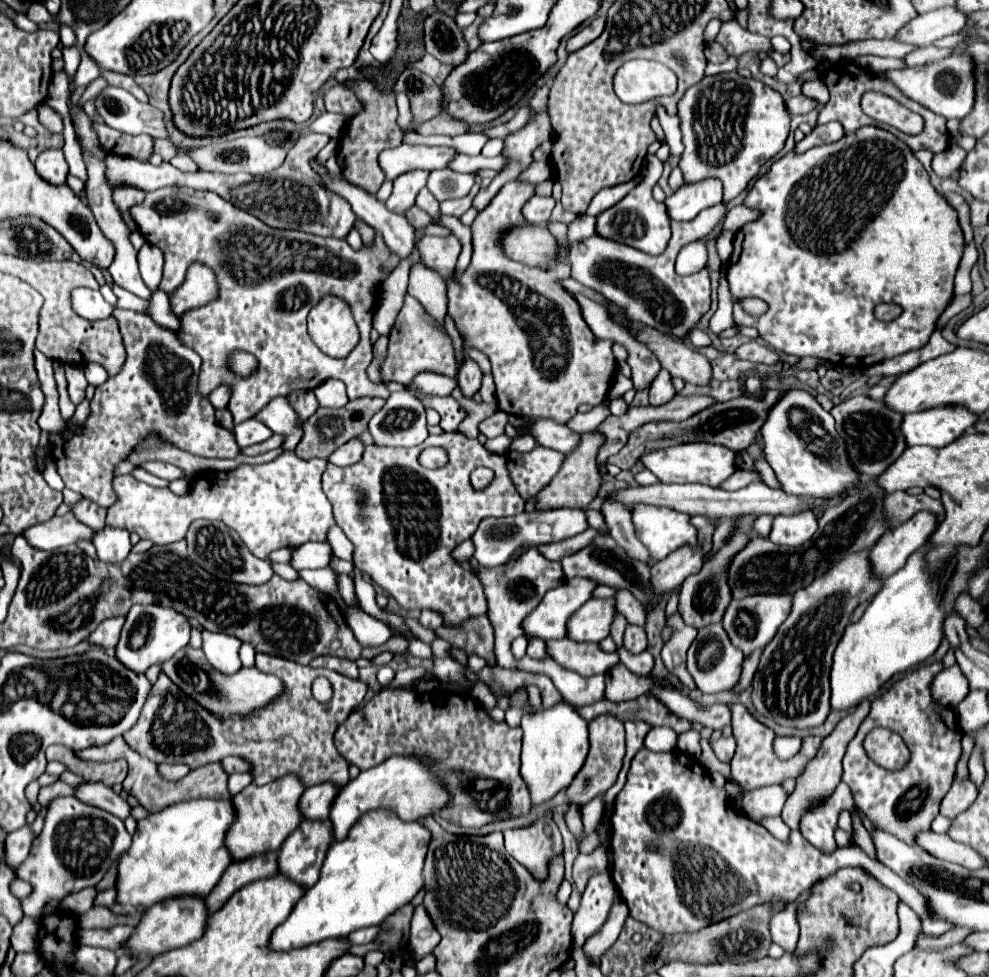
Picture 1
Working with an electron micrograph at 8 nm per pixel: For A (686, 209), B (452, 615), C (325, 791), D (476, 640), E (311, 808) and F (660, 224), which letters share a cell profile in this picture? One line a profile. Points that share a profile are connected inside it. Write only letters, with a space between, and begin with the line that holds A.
A
B
C E
D
F

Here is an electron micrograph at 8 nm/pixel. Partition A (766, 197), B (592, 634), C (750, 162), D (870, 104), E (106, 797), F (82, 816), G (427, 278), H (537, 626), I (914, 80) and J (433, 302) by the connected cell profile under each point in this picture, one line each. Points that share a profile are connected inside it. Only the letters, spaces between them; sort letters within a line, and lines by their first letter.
A
B
C
D
E
F
G J
H
I

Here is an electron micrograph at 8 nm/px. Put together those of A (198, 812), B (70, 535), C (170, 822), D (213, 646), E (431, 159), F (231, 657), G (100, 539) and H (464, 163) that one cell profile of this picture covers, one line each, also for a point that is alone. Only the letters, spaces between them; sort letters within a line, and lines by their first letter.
A C
B
D F
E
G
H

